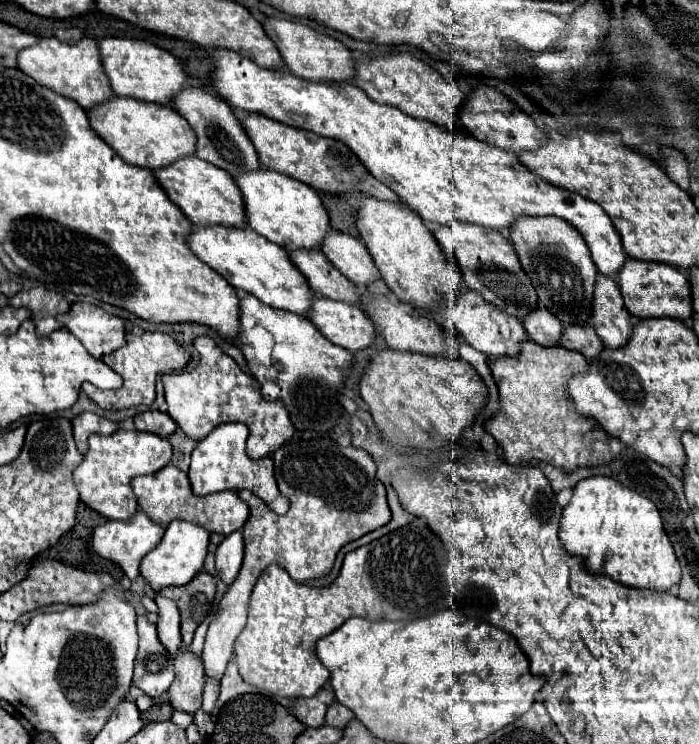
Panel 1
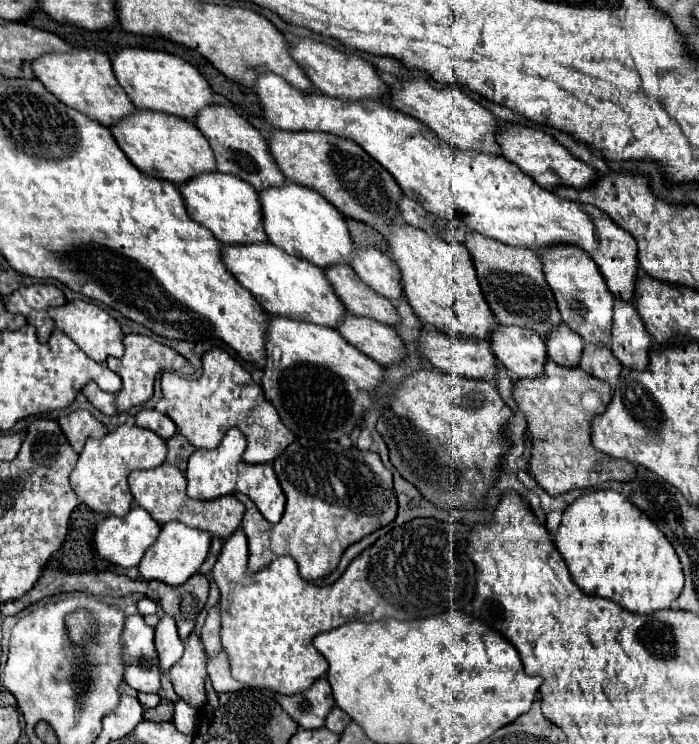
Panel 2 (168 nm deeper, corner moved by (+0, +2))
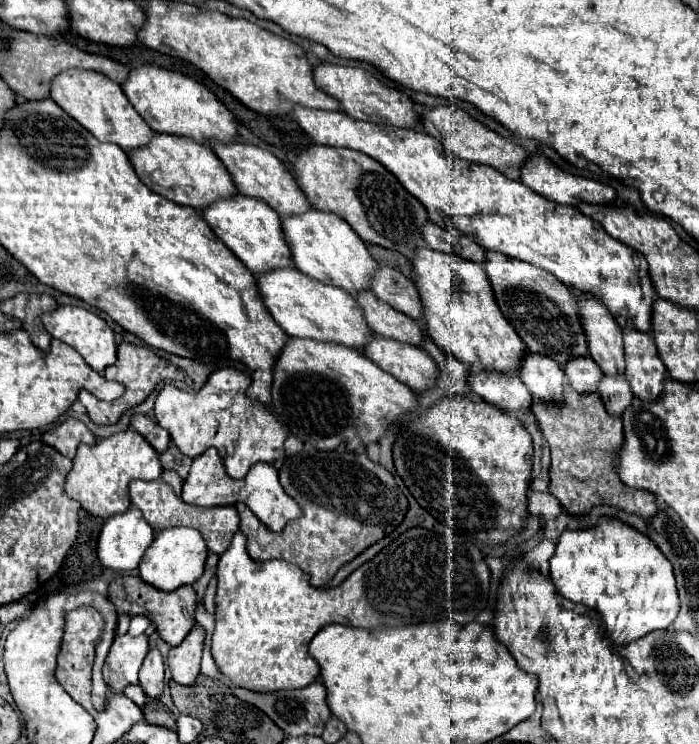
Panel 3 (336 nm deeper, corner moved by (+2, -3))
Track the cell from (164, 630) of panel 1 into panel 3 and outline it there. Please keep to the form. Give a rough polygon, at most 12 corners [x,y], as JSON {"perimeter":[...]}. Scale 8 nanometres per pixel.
{"perimeter":[[151,647],[139,671],[139,685],[149,699],[163,693],[161,651]]}

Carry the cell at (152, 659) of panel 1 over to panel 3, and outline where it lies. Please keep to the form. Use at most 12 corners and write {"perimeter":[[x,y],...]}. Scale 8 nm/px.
{"perimeter":[[117,635],[103,667],[121,693],[137,685],[149,639]]}

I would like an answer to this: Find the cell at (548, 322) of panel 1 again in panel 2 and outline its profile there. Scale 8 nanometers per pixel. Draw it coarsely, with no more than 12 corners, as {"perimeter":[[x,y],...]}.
{"perimeter":[[565,324],[547,338],[547,352],[561,366],[579,366],[585,342]]}

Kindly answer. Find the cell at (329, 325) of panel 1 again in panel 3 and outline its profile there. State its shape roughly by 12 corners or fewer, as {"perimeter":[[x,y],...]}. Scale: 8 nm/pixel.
{"perimeter":[[371,335],[361,351],[415,391],[435,361],[415,345]]}

